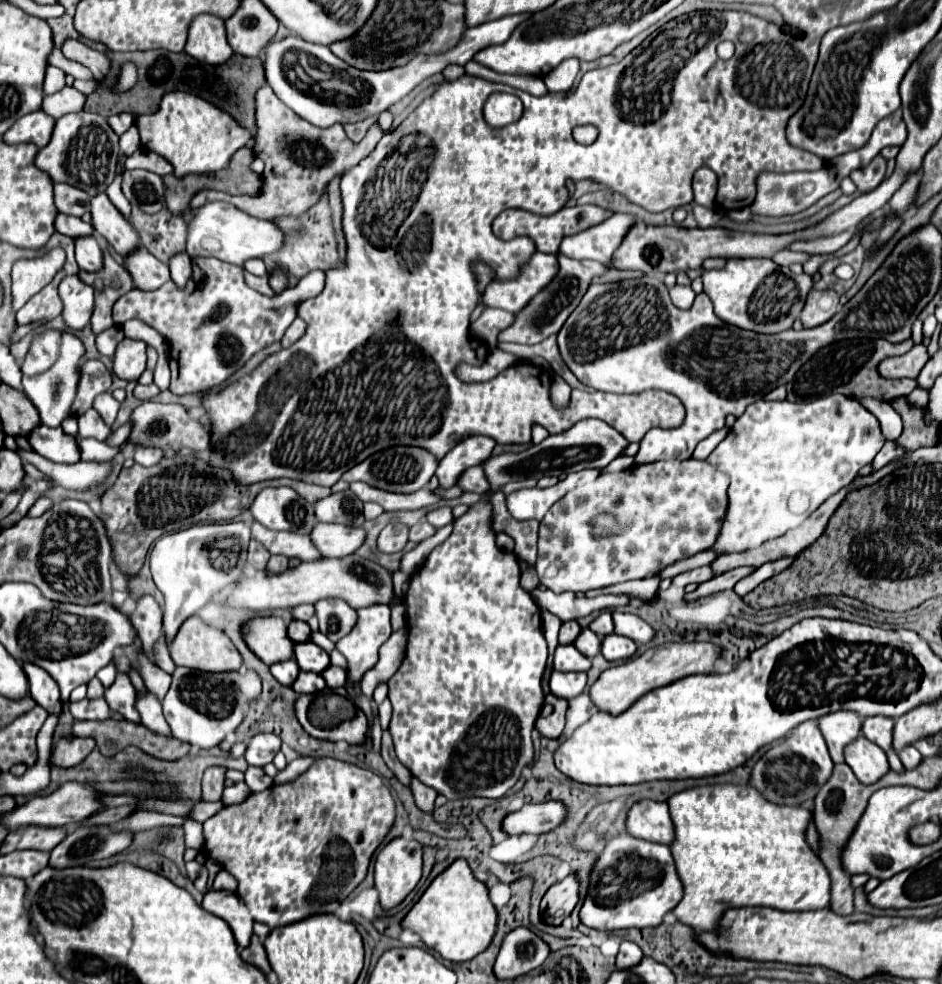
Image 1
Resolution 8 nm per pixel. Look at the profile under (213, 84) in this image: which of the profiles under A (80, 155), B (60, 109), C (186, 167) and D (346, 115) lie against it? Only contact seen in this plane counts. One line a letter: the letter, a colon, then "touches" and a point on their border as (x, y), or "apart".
A: touches (96, 113)
B: touches (85, 101)
C: touches (201, 98)
D: touches (263, 72)

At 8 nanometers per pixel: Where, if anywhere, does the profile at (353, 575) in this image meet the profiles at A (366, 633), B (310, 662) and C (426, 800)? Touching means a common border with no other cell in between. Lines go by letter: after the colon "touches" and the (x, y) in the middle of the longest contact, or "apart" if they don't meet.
A: touches (374, 604)
B: apart
C: apart

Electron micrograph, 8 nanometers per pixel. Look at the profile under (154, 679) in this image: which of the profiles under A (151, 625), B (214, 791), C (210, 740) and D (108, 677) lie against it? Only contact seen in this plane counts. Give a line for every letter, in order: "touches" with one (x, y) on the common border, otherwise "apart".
A: touches (147, 657)
B: apart
C: touches (168, 688)
D: apart

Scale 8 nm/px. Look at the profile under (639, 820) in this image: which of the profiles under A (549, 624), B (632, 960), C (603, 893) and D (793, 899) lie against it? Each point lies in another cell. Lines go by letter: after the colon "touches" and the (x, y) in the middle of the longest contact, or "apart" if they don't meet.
A: apart
B: apart
C: touches (646, 840)
D: touches (671, 821)

